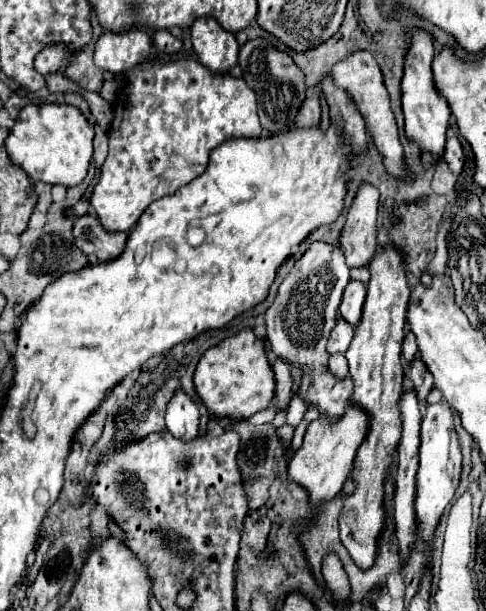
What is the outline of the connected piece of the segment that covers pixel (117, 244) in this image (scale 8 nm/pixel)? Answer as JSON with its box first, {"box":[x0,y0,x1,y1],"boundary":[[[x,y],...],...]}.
{"box":[74,215,128,261],"boundary":[[[82,215],[74,221],[74,241],[80,251],[96,261],[110,261],[124,251],[128,233],[110,233],[98,217]]]}

